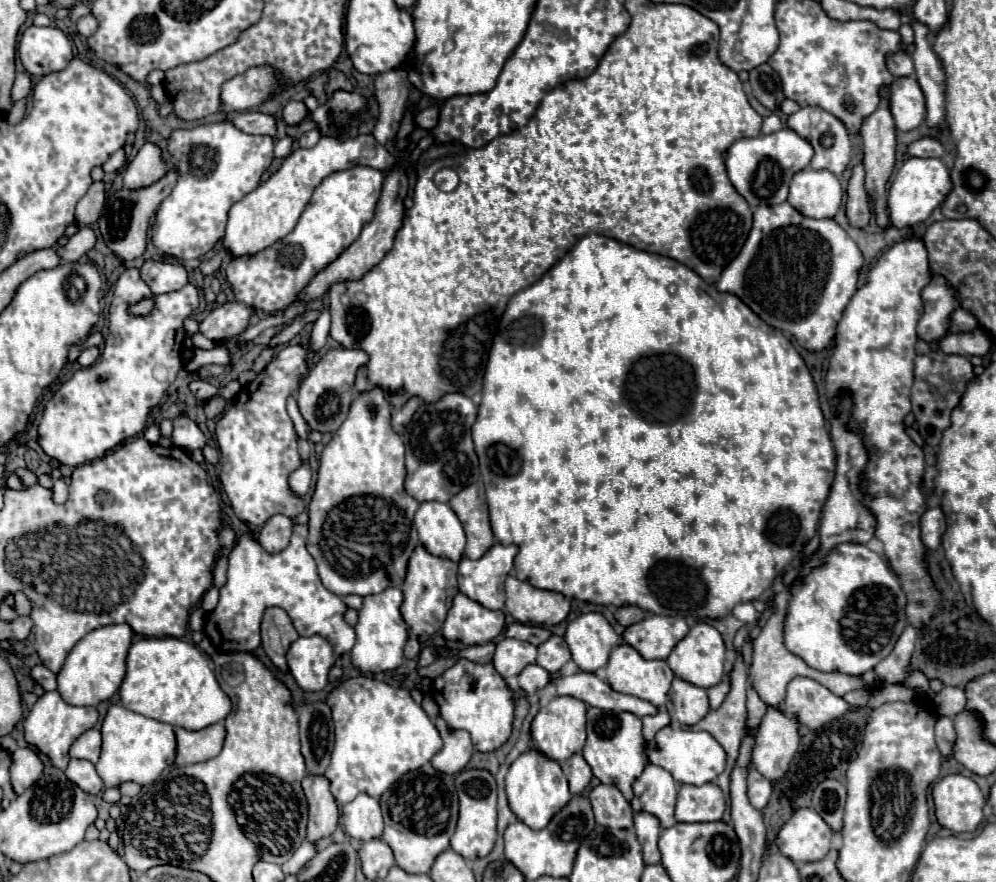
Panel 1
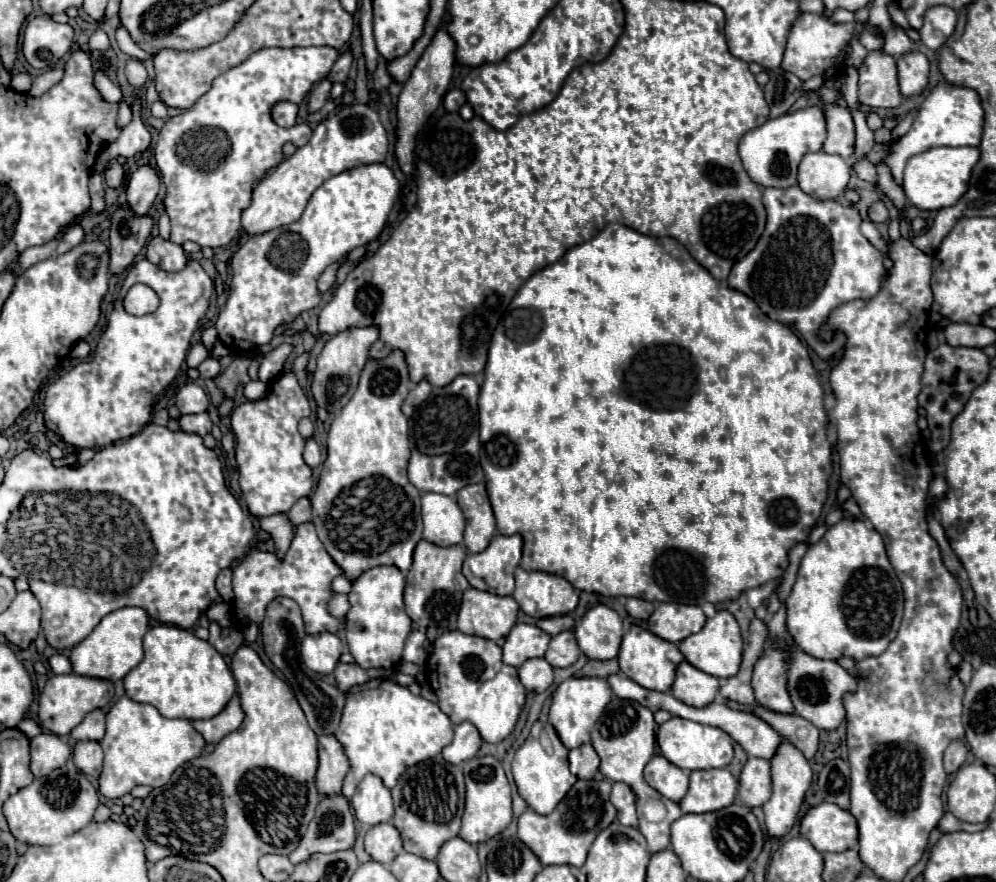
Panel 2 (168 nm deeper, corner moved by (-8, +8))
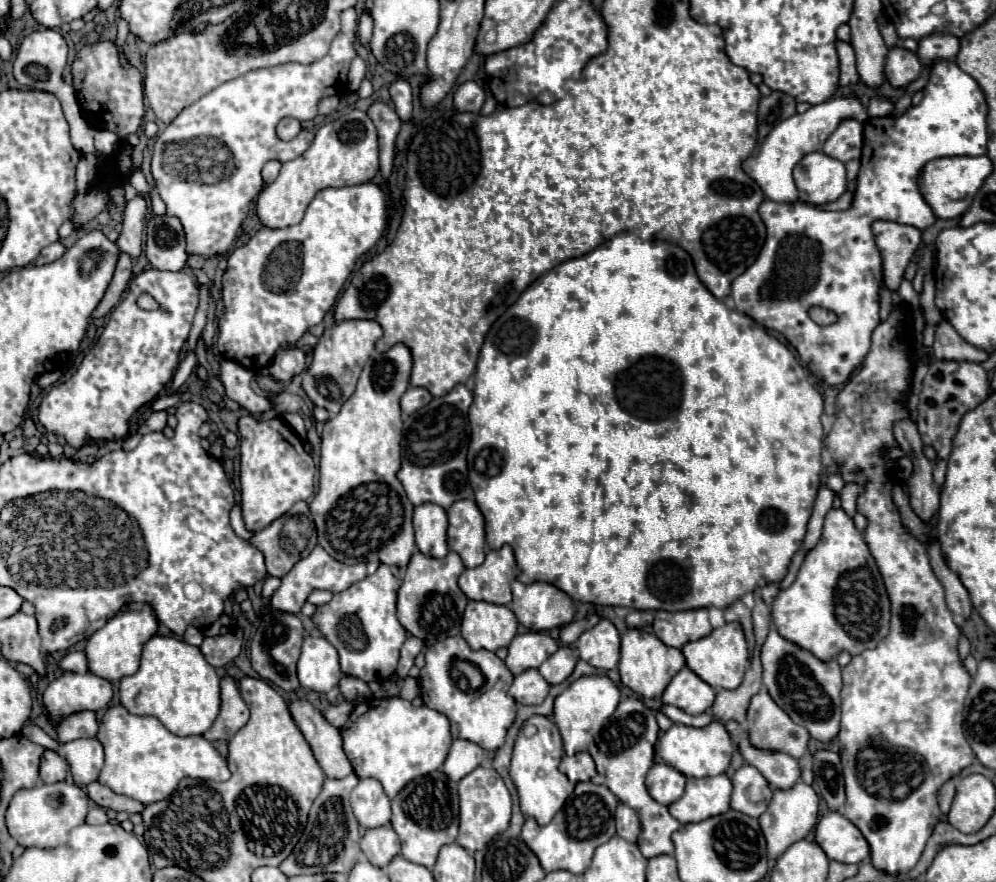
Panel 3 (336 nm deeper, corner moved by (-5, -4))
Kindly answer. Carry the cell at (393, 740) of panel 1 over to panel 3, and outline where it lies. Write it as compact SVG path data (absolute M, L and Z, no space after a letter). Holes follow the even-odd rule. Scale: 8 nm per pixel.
M373 698L353 708L341 728L343 748L359 778L377 778L385 794L395 798L413 778L439 770L453 742L449 718L429 706L413 706L403 698Z

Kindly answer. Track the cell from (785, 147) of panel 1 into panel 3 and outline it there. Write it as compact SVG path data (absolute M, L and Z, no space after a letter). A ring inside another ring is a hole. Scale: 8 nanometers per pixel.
M851 94L851 96L841 96L841 98L831 98L827 102L811 106L803 114L793 114L781 124L777 124L765 142L761 144L761 150L757 156L751 156L749 160L743 162L743 170L761 186L765 196L773 202L795 202L797 200L797 186L793 182L793 166L809 152L821 150L829 134L841 124L845 118L855 118L859 122L867 120L867 110L861 104L861 100Z

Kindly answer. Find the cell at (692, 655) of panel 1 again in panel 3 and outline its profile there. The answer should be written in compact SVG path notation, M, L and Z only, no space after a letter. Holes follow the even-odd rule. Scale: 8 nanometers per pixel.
M739 622L725 624L723 628L713 630L709 636L699 638L695 642L687 642L683 646L683 656L687 660L687 668L691 668L701 680L705 680L713 688L733 690L741 684L741 678L749 666L749 650L743 628Z

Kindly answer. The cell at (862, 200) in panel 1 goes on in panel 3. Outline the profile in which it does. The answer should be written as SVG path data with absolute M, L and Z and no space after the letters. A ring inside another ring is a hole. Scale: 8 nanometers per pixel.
M879 220L873 224L873 234L883 256L883 282L895 292L903 280L907 264L921 246L921 230Z

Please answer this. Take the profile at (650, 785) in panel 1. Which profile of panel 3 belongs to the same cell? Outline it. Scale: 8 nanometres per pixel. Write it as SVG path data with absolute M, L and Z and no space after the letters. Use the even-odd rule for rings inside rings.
M661 762L661 764L653 764L653 768L645 778L645 786L651 798L669 806L681 798L685 790L685 776L679 770L673 770L673 766Z

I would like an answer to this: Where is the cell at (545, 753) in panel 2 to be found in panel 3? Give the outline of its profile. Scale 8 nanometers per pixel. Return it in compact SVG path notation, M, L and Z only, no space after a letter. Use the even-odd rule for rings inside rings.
M539 714L525 720L515 740L509 774L519 792L521 812L525 816L535 818L541 826L549 824L557 814L557 810L565 804L569 794L573 794L575 784L569 782L569 778L565 778L565 774L559 772L561 758L563 758L563 742L557 724L549 716L539 716Z

